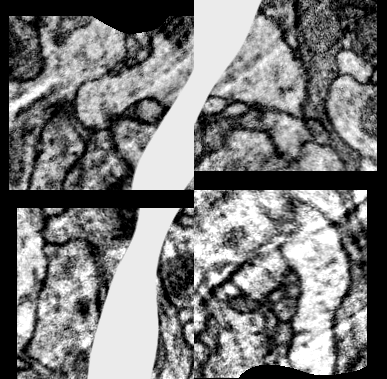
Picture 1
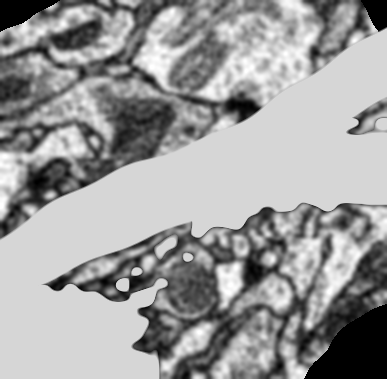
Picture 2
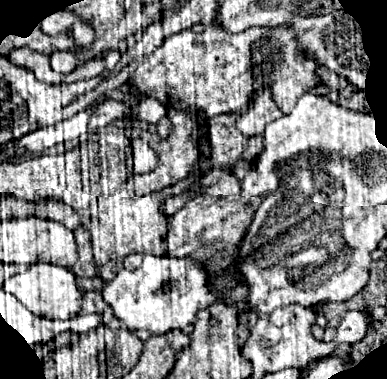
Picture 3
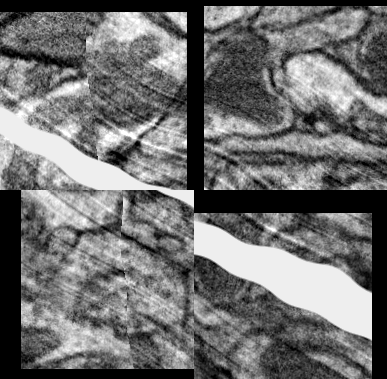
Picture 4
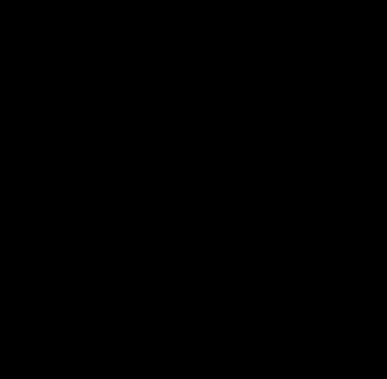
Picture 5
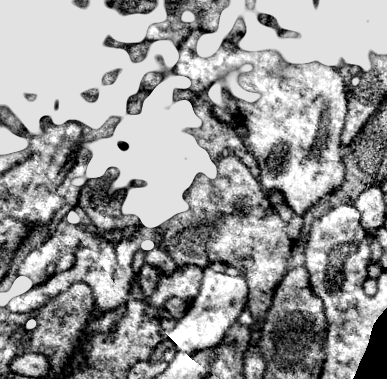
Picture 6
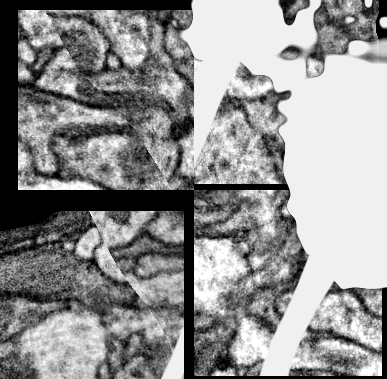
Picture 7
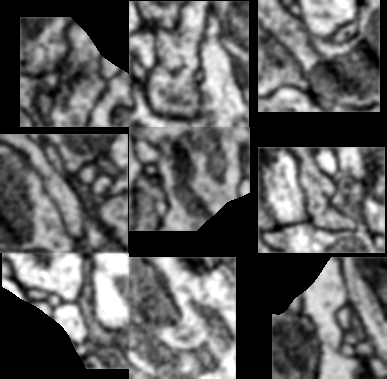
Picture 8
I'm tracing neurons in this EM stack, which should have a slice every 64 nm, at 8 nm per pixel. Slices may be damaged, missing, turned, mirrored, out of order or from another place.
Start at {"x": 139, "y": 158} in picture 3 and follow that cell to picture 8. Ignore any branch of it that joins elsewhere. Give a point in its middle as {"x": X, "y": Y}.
{"x": 88, "y": 175}

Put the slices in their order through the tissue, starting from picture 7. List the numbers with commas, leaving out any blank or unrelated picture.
7, 1, 6, 2, 8, 4, 3

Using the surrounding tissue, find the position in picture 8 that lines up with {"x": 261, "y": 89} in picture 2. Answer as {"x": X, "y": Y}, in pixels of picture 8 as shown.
{"x": 208, "y": 286}

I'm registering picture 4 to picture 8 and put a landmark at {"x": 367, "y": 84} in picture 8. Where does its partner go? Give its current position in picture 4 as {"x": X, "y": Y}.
{"x": 222, "y": 73}

